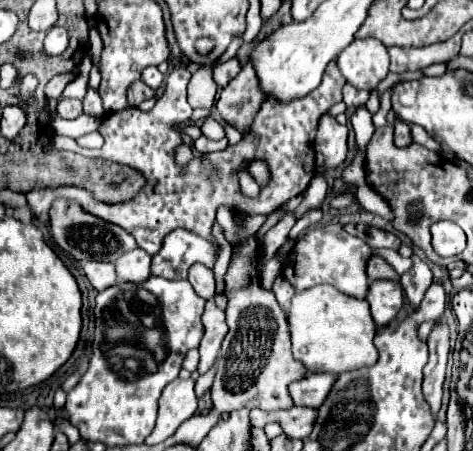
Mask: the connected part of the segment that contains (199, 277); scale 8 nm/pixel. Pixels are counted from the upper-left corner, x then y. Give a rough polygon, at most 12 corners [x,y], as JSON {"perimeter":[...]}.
{"perimeter":[[205,265],[189,269],[189,283],[203,299],[215,295],[213,271]]}

